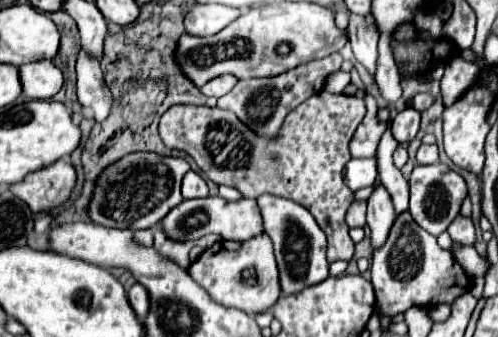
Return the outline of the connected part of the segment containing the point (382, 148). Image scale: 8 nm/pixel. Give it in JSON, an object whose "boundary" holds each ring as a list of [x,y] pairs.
{"boundary":[[[391,120],[387,122],[387,132],[383,132],[383,140],[379,140],[377,148],[377,172],[383,182],[383,186],[389,190],[395,212],[401,214],[409,206],[409,182],[403,178],[401,170],[393,164],[393,152],[399,146],[399,142],[391,134]]]}

